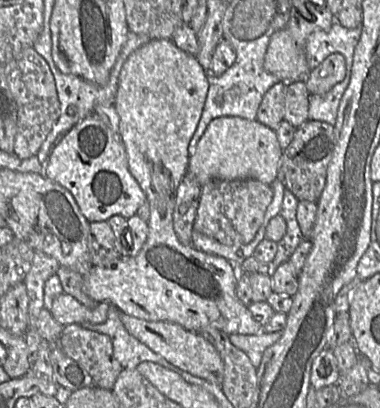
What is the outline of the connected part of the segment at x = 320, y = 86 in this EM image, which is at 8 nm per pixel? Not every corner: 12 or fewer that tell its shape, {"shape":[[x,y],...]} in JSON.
{"shape":[[340,53],[327,56],[304,83],[309,94],[325,94],[346,75]]}

